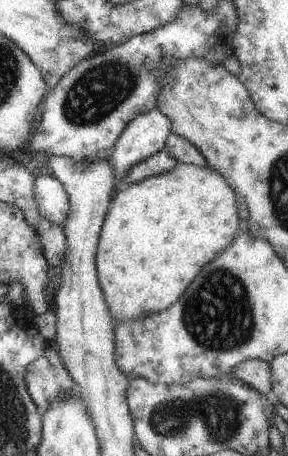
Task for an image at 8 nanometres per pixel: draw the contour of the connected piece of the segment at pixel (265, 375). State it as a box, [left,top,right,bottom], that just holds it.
[231,359,272,396]

